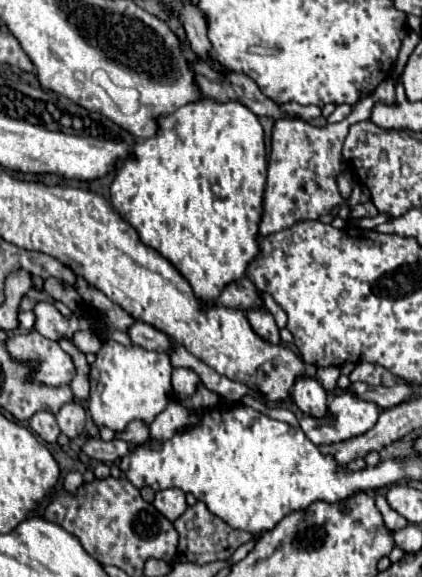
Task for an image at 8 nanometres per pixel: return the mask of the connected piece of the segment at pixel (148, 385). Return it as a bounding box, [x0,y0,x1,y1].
[89,339,173,433]

